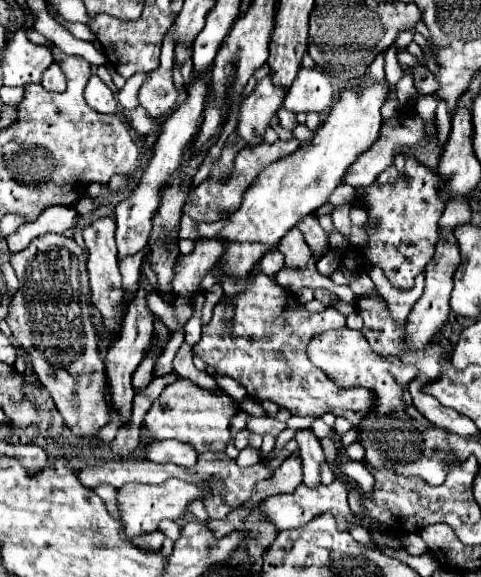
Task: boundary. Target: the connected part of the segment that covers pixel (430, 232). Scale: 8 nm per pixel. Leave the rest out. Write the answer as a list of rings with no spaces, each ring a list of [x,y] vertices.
[[[406,156],[406,172],[398,176],[394,184],[370,184],[360,188],[362,200],[366,202],[370,214],[378,220],[378,228],[368,230],[368,244],[359,248],[360,265],[380,266],[386,278],[398,290],[410,290],[414,278],[422,272],[422,268],[430,262],[436,242],[438,242],[438,218],[442,216],[444,202],[438,196],[438,188],[442,178],[422,164],[418,164],[412,156]]]

